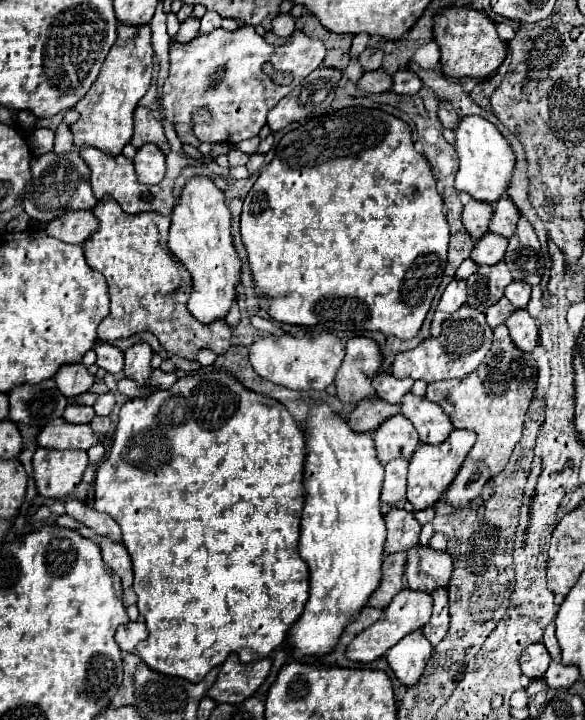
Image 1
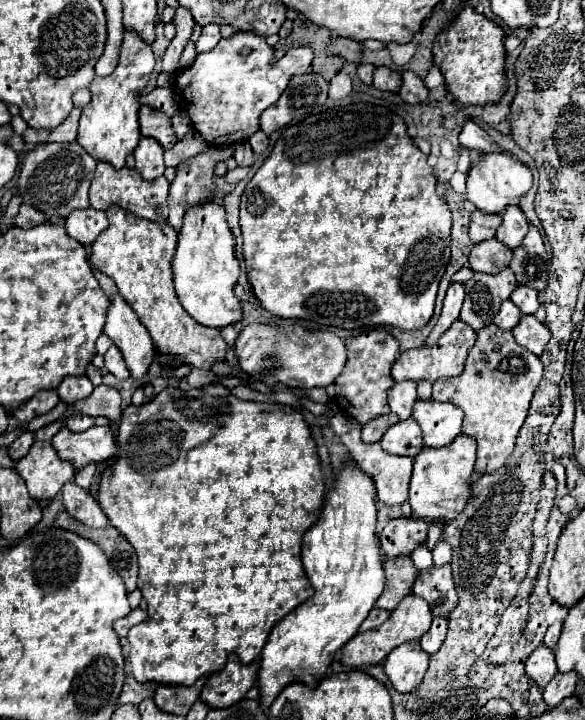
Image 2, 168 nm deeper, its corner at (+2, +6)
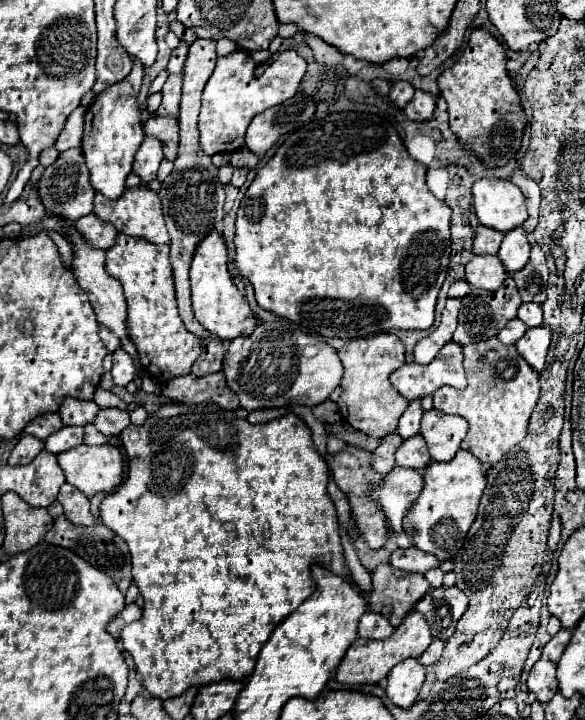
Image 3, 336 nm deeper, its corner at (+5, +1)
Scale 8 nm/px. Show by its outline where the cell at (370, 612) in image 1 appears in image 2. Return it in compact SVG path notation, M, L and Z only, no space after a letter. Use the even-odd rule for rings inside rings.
M374 606L374 608L370 610L370 614L368 614L368 618L362 622L360 630L364 632L364 630L374 630L374 628L378 628L378 626L388 618L388 616L390 616L388 610L380 610L378 606Z

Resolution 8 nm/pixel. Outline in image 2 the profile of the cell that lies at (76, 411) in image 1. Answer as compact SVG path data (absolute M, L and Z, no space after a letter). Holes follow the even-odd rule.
M70 414L64 424L66 424L66 428L70 428L74 432L80 432L80 430L90 428L94 424L94 418L88 416L88 414Z

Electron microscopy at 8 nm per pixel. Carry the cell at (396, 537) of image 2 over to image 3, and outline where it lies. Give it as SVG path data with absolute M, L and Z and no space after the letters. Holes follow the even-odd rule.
M417 547L411 549L395 549L391 555L391 565L403 571L413 571L413 573L427 573L429 569L437 569L441 563L433 555L419 551Z

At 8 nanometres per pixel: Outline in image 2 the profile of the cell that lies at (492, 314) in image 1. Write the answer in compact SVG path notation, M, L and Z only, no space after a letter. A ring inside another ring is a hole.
M504 300L498 314L494 316L494 324L504 328L504 330L512 330L516 326L516 322L520 320L520 316L522 316L522 312L514 306L514 302Z

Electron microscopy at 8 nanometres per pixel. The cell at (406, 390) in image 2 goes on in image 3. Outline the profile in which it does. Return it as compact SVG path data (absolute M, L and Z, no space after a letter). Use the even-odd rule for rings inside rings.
M413 401L409 403L407 411L403 413L403 417L399 419L399 429L397 433L401 435L401 439L409 439L413 435L419 433L419 421L421 421L423 409L421 409L421 401Z

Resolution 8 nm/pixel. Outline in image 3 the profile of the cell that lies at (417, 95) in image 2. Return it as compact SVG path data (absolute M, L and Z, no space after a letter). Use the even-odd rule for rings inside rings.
M415 91L413 101L411 101L409 107L405 107L403 111L405 111L407 119L417 121L417 123L423 123L423 121L429 121L429 119L433 117L435 107L437 107L435 95L425 93L425 91Z

